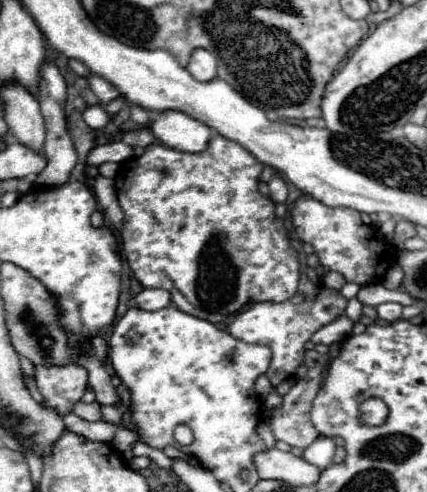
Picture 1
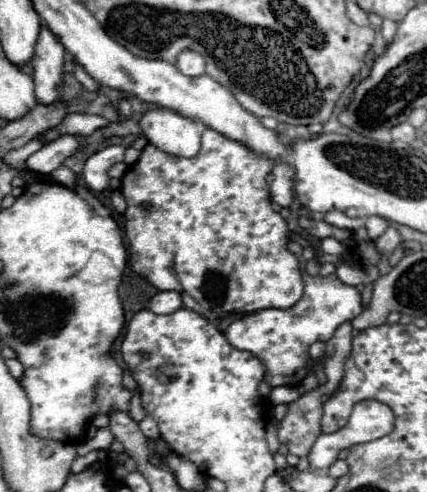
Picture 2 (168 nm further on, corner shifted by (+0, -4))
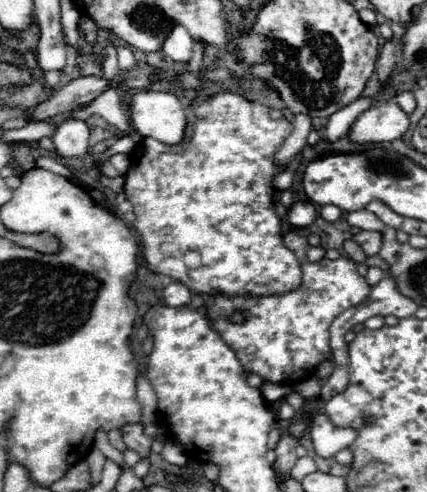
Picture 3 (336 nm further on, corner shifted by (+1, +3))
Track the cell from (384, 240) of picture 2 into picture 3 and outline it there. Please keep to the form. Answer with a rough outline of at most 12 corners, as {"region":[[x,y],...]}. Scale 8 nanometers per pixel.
{"region":[[367,232],[355,234],[353,240],[375,256],[381,248],[381,234]]}

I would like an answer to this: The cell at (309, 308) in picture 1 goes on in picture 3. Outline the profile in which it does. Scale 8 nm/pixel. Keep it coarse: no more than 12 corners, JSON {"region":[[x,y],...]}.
{"region":[[351,258],[309,262],[287,294],[217,294],[207,316],[267,382],[331,360],[329,326],[371,286]]}

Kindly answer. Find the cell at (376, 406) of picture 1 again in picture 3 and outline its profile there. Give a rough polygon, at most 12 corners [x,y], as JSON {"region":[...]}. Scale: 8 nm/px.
{"region":[[319,408],[311,420],[311,440],[323,458],[355,440],[351,428],[337,428]]}

